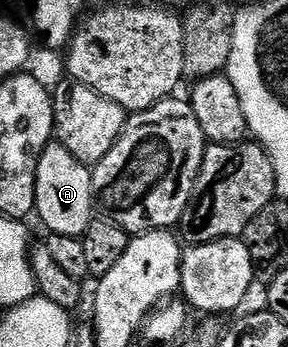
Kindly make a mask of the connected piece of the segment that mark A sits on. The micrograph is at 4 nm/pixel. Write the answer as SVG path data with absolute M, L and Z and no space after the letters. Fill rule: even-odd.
M57 143L57 159L53 161L53 169L37 169L37 175L53 175L53 179L35 179L36 216L41 216L41 221L50 229L50 234L84 238L89 225L95 220L92 168L75 159L67 147Z

